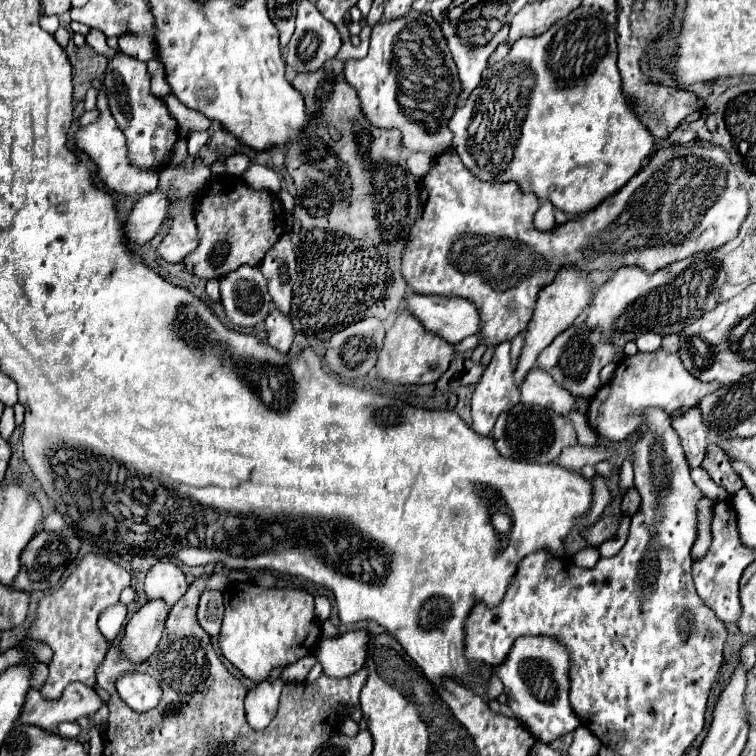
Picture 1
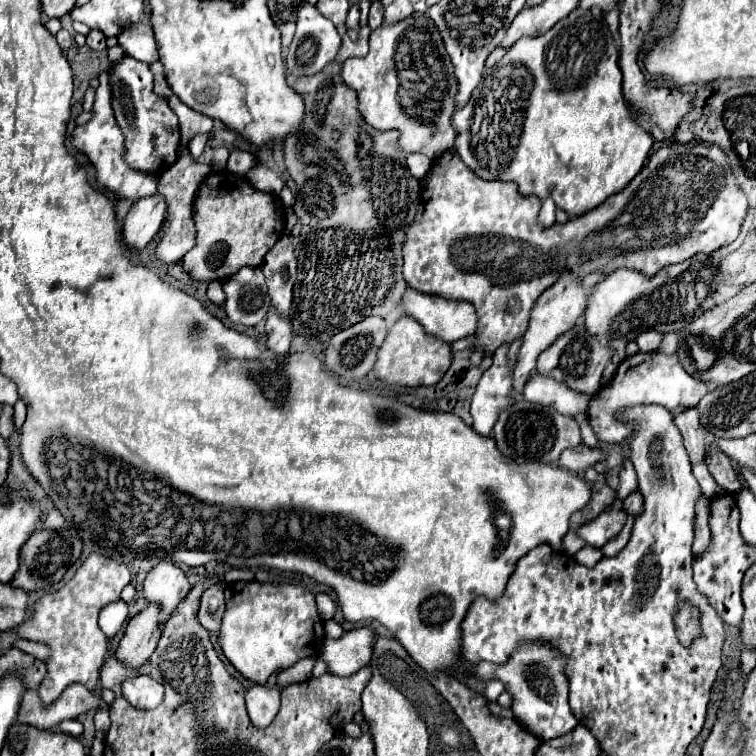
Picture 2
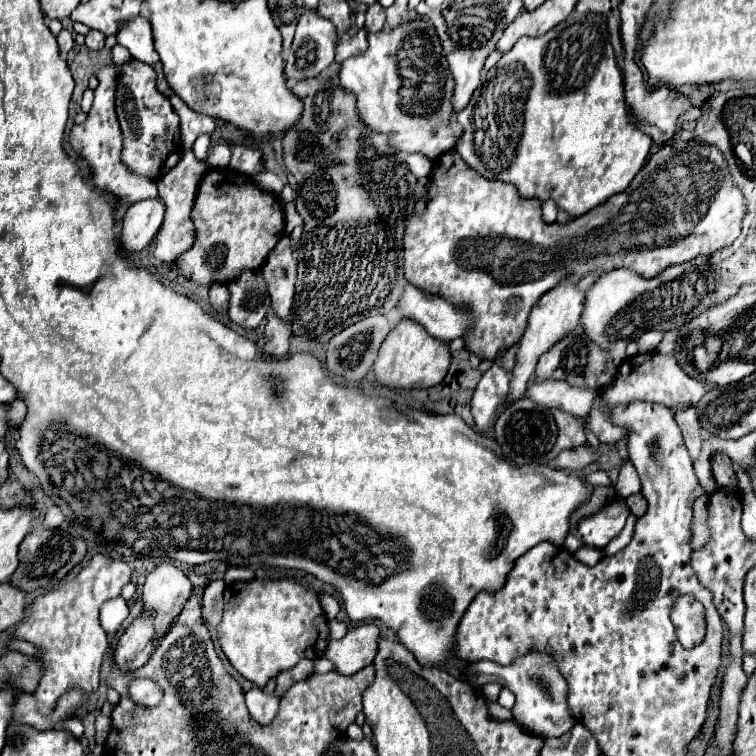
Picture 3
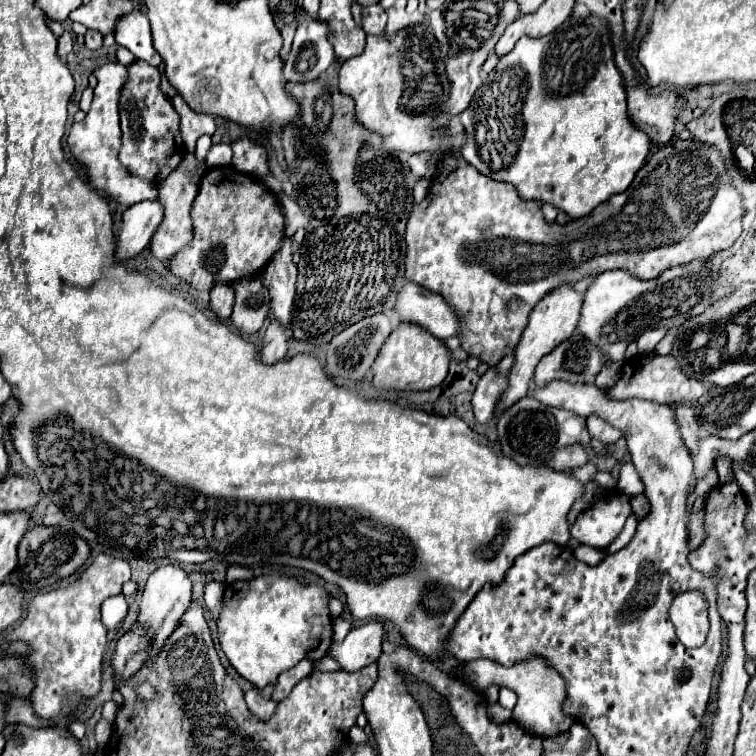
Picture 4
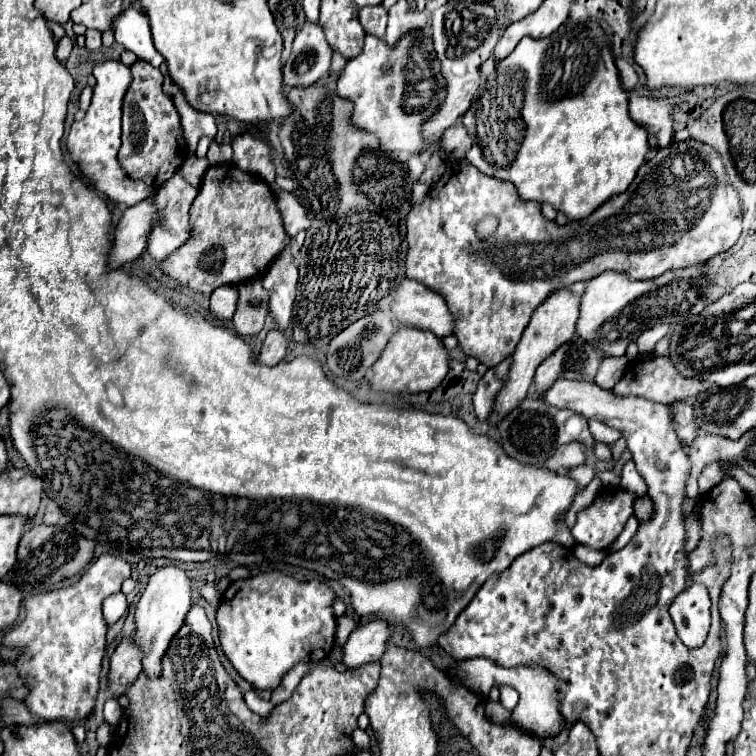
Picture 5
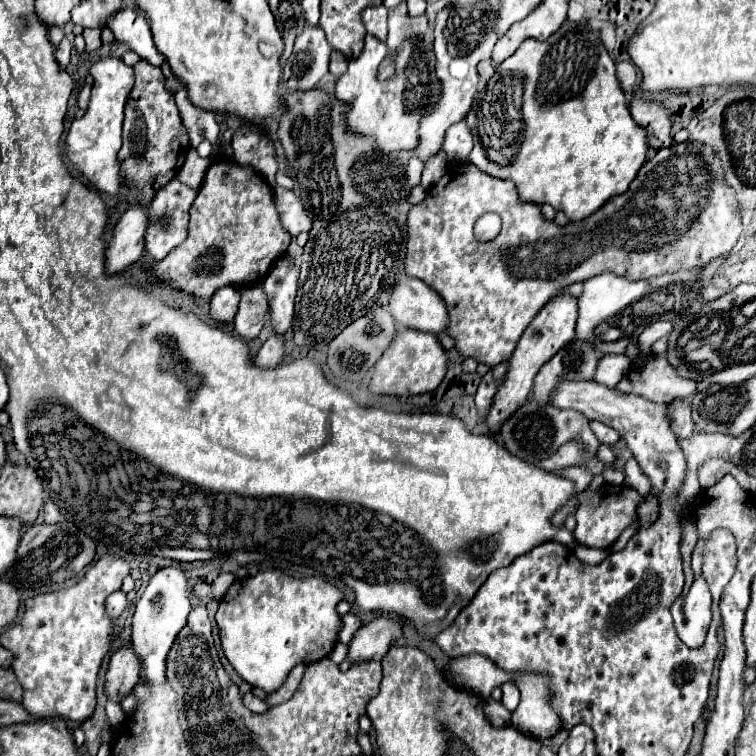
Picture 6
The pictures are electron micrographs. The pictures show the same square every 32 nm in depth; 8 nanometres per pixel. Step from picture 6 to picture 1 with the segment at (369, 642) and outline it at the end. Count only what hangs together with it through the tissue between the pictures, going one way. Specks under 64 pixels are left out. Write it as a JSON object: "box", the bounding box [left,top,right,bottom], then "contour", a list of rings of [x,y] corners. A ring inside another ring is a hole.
{"box":[316,632,366,678],"contour":[[[348,632],[340,638],[324,638],[316,650],[316,660],[322,664],[322,674],[328,678],[344,678],[358,672],[366,660],[366,644],[366,632]]]}

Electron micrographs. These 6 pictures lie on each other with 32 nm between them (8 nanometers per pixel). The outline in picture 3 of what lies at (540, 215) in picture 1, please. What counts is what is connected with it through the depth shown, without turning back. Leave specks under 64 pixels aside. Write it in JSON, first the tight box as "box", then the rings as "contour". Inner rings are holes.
{"box":[542,200,558,224],"contour":[[[546,200],[546,202],[542,204],[542,220],[544,220],[546,224],[556,222],[556,212],[558,212],[558,208],[556,208],[556,204],[554,204],[552,200]]]}

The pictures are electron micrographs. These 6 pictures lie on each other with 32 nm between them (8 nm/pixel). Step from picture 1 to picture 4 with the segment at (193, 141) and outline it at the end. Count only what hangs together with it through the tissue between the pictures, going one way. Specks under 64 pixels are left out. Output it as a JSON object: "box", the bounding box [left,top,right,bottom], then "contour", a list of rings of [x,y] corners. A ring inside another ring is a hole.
{"box":[194,136,212,162],"contour":[[[200,136],[200,138],[198,138],[198,142],[196,142],[196,152],[194,152],[194,154],[196,154],[196,158],[198,158],[200,162],[206,158],[210,146],[212,146],[210,136]]]}

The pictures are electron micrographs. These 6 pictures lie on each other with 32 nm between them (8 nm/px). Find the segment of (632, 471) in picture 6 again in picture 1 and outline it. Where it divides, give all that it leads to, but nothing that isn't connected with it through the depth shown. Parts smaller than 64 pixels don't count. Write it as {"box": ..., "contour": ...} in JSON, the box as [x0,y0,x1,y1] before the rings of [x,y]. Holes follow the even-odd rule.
{"box":[620,460,632,490],"contour":[[[624,460],[622,468],[620,468],[620,488],[628,490],[632,486],[632,462]]]}

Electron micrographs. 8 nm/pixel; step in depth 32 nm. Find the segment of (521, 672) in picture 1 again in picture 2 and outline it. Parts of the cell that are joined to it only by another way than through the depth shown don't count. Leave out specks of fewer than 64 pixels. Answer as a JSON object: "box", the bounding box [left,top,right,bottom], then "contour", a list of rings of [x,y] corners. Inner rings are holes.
{"box":[476,640,578,742],"contour":[[[526,640],[518,644],[510,660],[502,666],[480,662],[476,668],[476,678],[484,682],[498,678],[512,696],[514,718],[536,738],[546,742],[564,736],[578,726],[578,720],[572,716],[568,704],[568,678],[564,676],[564,664],[564,654],[554,644],[546,640]]]}

